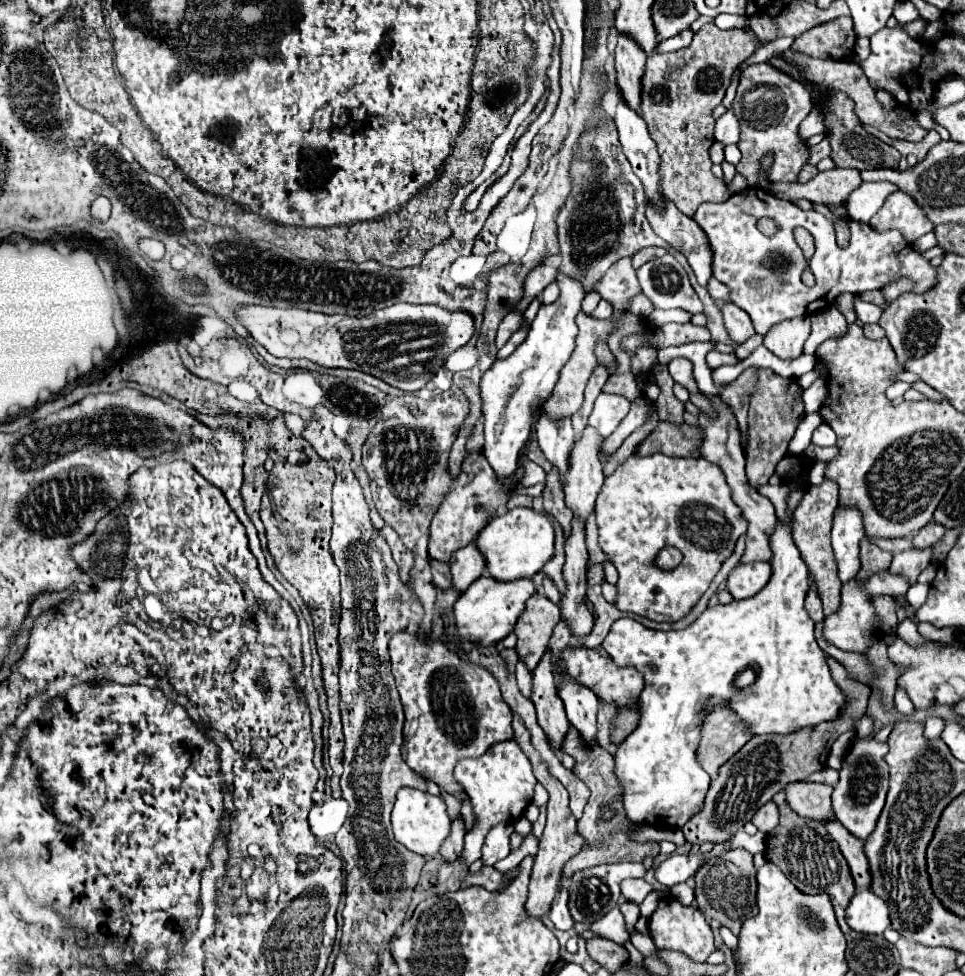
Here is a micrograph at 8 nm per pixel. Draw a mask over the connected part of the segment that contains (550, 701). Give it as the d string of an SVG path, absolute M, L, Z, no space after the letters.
M548 650L534 670L534 692L532 702L538 712L538 724L548 736L552 748L562 746L562 736L568 732L568 718L564 704L556 694L556 684L552 676L552 652Z

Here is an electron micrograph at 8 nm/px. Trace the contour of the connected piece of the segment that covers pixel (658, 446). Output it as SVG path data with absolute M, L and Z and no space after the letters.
M658 422L646 440L636 448L634 456L650 456L662 452L666 456L698 456L698 440L702 438L696 426Z

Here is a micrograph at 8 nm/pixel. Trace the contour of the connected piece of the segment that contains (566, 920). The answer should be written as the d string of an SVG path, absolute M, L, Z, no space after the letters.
M566 884L558 890L558 896L556 896L548 916L550 916L550 920L554 922L554 926L558 930L568 930L568 928L574 926L574 920L572 920L572 916L568 912L568 890L566 890Z

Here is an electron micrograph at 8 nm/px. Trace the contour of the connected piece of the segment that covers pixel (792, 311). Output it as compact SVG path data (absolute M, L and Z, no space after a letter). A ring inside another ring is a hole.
M746 188L738 194L732 194L722 204L700 204L694 220L710 238L710 246L714 250L714 278L732 290L730 300L750 314L756 332L762 336L776 322L800 314L812 314L834 302L834 298L842 292L862 294L864 290L880 290L886 282L892 282L900 276L908 276L916 282L916 294L922 294L936 284L936 270L928 264L928 260L922 260L920 252L906 244L900 232L888 230L880 234L870 224L852 220L850 244L840 248L834 246L834 226L828 218L818 212L804 212L790 200L770 196L770 192L762 188ZM760 216L770 216L778 222L780 230L776 236L768 238L758 232L756 220ZM796 226L806 228L814 238L816 252L810 262L806 262L802 248L794 240ZM806 264L810 264L810 270L816 278L812 288L800 280Z

